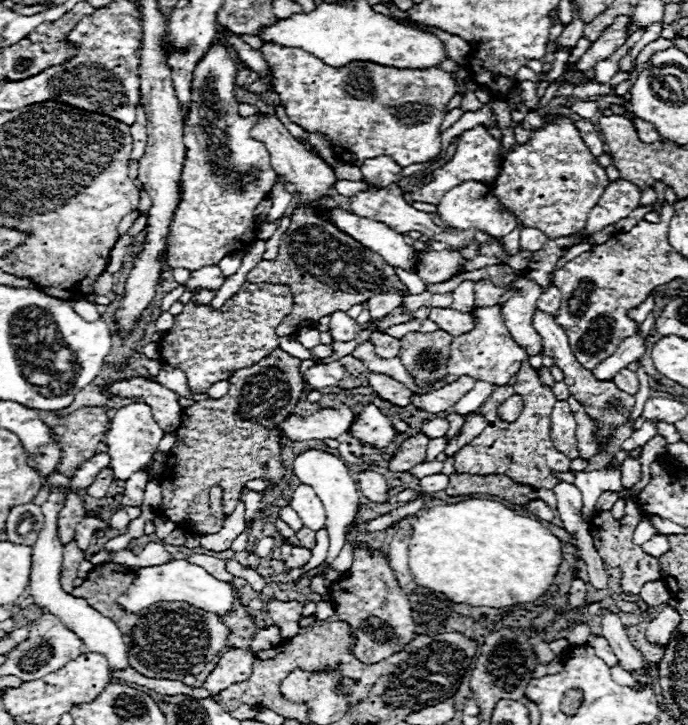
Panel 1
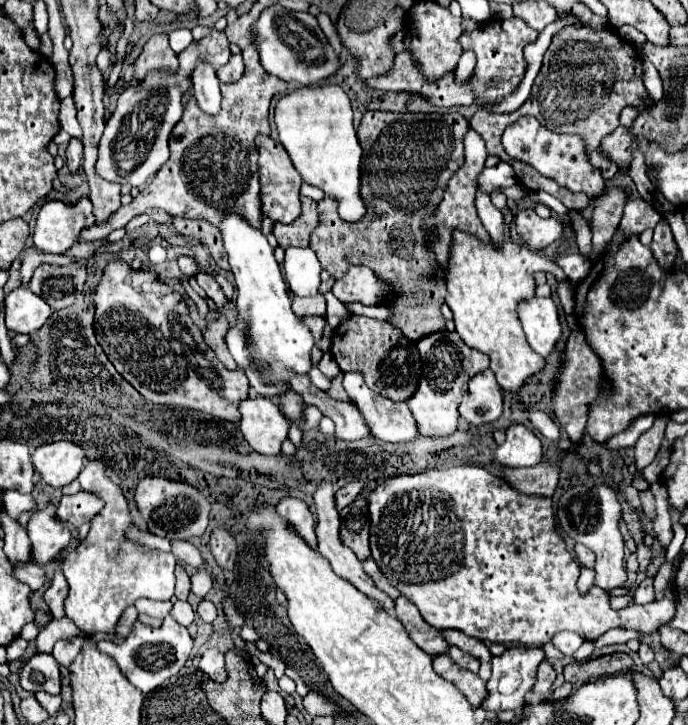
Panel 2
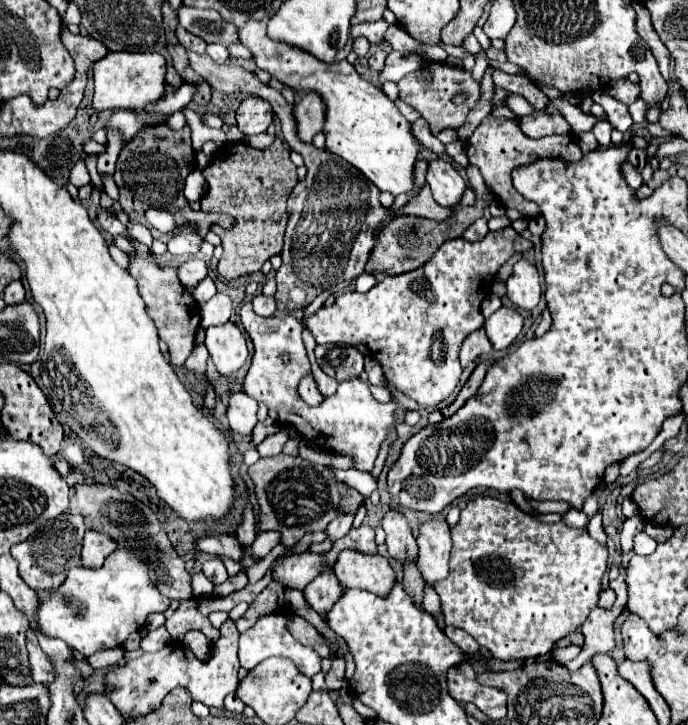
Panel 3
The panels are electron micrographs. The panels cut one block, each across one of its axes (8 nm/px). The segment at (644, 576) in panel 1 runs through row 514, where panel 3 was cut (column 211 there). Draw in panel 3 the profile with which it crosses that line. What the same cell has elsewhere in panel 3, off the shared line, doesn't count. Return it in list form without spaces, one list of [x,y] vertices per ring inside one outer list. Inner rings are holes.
[[[264,580],[256,584],[248,584],[244,590],[232,592],[226,598],[220,596],[200,596],[200,598],[190,598],[186,602],[180,602],[178,610],[166,620],[166,630],[174,640],[182,640],[188,630],[200,630],[212,644],[220,637],[218,629],[212,627],[208,614],[214,610],[226,610],[230,612],[236,604],[242,600],[254,600],[264,588]]]

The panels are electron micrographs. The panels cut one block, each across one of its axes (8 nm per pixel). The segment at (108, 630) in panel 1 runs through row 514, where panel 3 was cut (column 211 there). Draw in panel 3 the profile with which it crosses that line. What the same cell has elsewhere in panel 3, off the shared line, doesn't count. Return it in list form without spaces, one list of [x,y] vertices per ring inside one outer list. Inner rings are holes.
[[[208,44],[206,52],[210,54],[210,58],[216,62],[216,64],[224,64],[228,60],[228,50],[222,46],[222,44]]]

